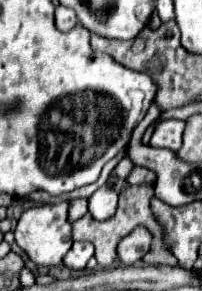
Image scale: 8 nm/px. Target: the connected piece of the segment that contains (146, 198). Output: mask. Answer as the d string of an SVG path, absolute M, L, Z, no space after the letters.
M142 184L142 186L130 186L128 190L124 190L120 194L120 206L118 206L118 212L110 218L110 220L104 220L104 222L90 222L90 214L84 214L80 220L74 222L74 230L72 230L72 238L74 240L88 240L96 246L96 258L98 258L98 264L102 268L108 268L108 266L114 266L118 264L118 242L130 234L138 224L146 226L148 230L154 230L154 236L160 234L160 226L156 224L152 212L150 212L150 198L152 198L152 186L148 184Z

